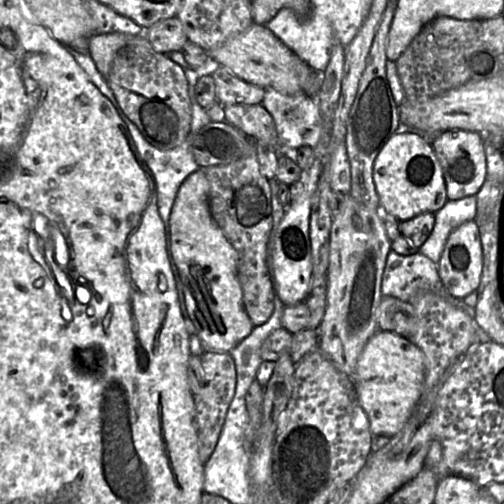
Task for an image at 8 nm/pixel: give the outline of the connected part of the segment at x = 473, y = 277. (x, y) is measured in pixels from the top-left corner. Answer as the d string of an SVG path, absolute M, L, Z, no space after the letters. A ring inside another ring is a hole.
M474 220L467 221L452 231L437 264L437 271L450 296L463 299L477 291L483 271L483 253L479 228Z

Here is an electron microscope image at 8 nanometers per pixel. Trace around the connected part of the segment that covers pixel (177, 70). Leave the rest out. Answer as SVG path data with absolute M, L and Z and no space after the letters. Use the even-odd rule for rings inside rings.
M145 33L130 37L128 43L117 52L107 81L124 114L152 146L168 151L186 141L191 127L192 110L185 71L166 54L155 51Z

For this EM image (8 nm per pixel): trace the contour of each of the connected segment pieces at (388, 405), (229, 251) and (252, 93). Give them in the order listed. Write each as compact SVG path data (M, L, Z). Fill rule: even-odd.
M377 331L366 343L351 376L374 436L393 437L406 424L424 391L425 356L410 340Z
M202 168L182 182L169 220L171 252L197 336L206 350L229 353L250 335L254 325L243 304L238 254L212 218L209 193L210 184Z
M220 65L211 76L215 83L216 99L222 106L262 102L265 93L263 87L244 81L226 67Z

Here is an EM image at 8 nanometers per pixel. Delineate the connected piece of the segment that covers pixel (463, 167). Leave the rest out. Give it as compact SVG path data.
M448 130L433 136L430 143L442 168L448 200L476 195L487 174L484 143L480 134L467 130Z

